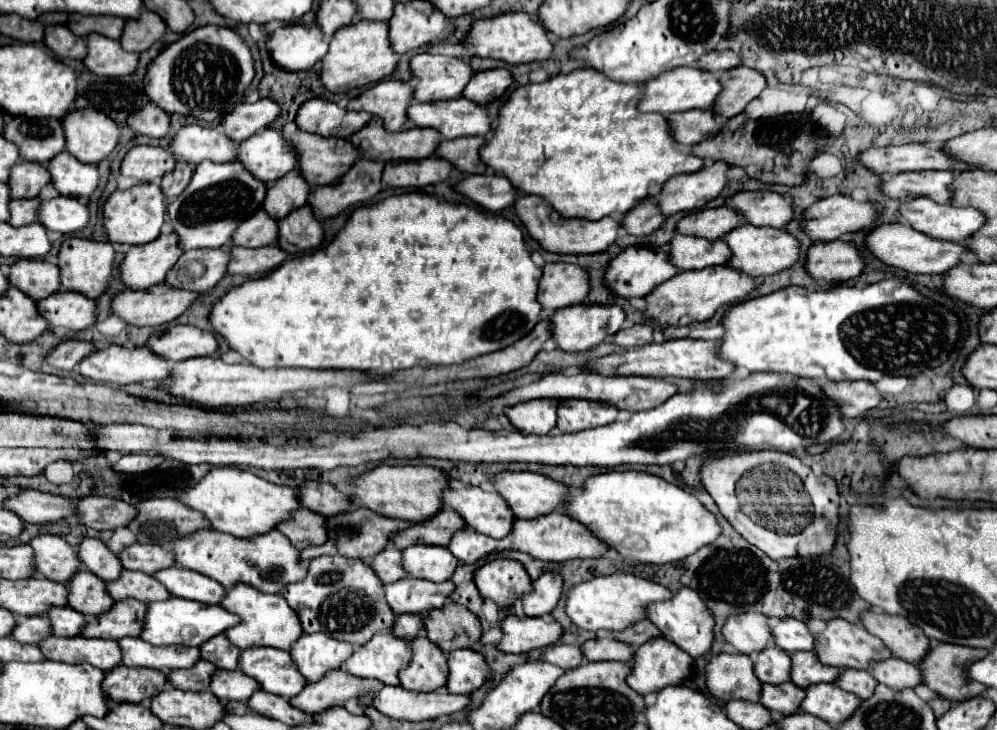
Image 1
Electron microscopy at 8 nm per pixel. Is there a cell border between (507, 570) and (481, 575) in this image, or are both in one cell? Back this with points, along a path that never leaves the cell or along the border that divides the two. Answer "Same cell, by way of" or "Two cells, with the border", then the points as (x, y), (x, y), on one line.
Same cell, by way of (498, 575), (489, 569)

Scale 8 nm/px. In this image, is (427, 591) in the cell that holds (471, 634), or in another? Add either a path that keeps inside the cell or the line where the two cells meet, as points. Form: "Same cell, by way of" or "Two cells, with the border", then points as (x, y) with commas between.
Two cells, with the border (425, 616), (429, 612), (431, 612), (432, 609), (442, 608), (446, 604), (446, 601), (450, 599)

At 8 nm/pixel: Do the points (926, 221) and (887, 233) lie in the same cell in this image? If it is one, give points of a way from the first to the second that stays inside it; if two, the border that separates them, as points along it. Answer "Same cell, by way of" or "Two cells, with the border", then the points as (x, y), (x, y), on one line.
Two cells, with the border (901, 221), (902, 223), (907, 223), (911, 228), (922, 232), (925, 236), (930, 236), (937, 240), (965, 243)

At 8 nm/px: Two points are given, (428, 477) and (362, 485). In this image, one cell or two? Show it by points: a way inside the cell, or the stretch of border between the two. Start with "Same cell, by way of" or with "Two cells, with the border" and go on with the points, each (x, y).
Same cell, by way of (395, 476)

